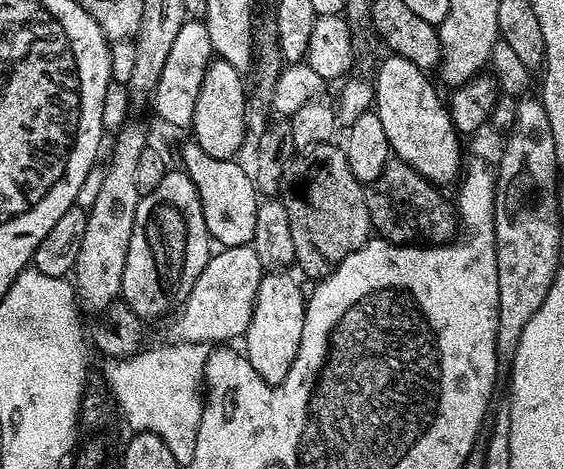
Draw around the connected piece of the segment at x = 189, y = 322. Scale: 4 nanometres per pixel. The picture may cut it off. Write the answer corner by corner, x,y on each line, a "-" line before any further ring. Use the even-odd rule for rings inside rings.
253,246
221,248
222,252
211,254
206,267
196,277
192,293
177,312
173,338
179,343
204,343
222,345
245,336
252,321
256,293
264,274
260,257
256,257

